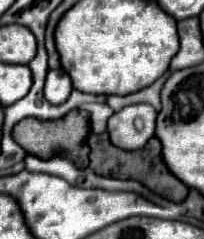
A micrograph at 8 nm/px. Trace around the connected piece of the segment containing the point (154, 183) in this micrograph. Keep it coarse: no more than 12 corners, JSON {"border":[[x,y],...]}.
{"border":[[108,133],[90,135],[90,167],[108,177],[140,179],[182,201],[188,187],[166,167],[162,143],[122,151]]}

